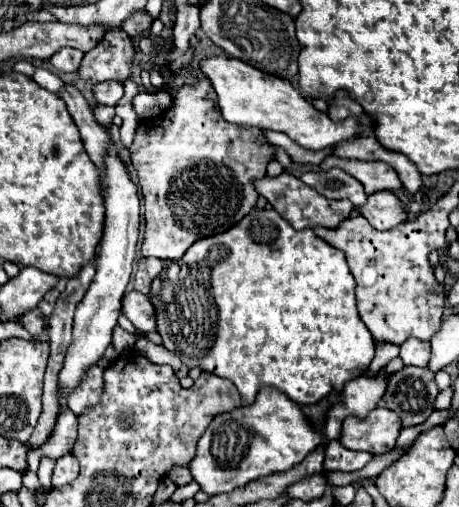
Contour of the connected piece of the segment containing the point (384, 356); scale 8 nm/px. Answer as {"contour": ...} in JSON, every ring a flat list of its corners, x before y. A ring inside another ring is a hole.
{"contour":[[377,344,377,352,375,352,375,358,373,358,367,374,377,374,383,366,387,366,397,356,399,356,399,346,395,346,395,344]]}

